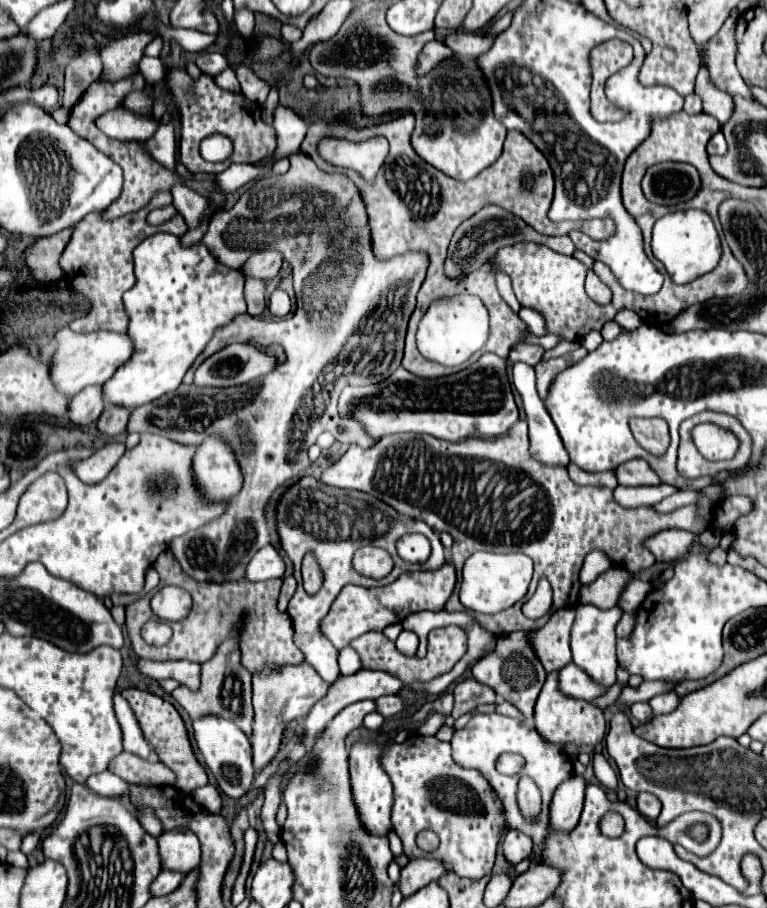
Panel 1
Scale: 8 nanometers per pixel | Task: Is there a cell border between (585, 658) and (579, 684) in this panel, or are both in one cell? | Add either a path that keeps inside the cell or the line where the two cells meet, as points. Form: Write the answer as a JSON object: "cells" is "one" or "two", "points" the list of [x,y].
{"cells":"two","points":[[571,661],[578,668],[581,668],[581,671],[584,671],[585,675],[588,675],[589,679],[592,679],[593,683],[597,683],[599,687]]}

